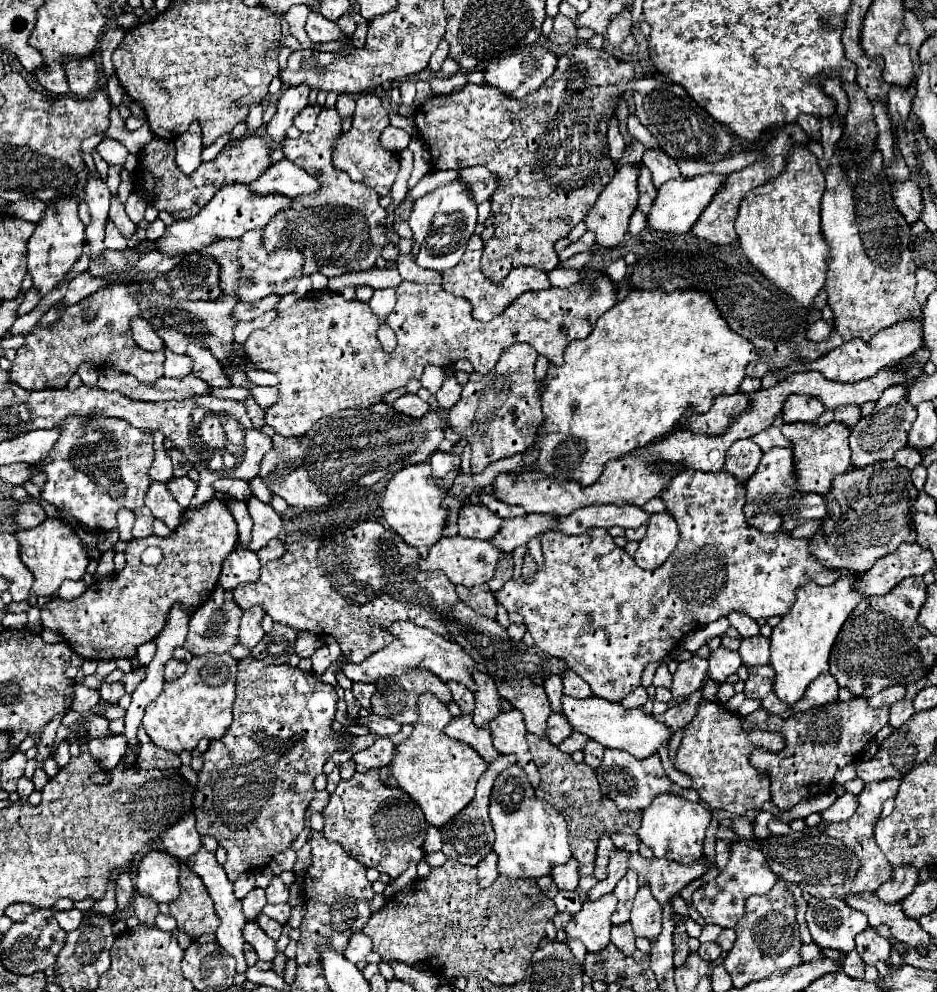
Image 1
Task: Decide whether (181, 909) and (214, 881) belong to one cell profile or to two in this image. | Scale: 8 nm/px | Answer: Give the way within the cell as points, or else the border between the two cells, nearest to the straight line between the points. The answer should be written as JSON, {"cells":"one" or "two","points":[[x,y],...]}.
{"cells":"two","points":[[185,864],[201,877],[211,899],[214,901],[215,913],[220,921],[216,934]]}

